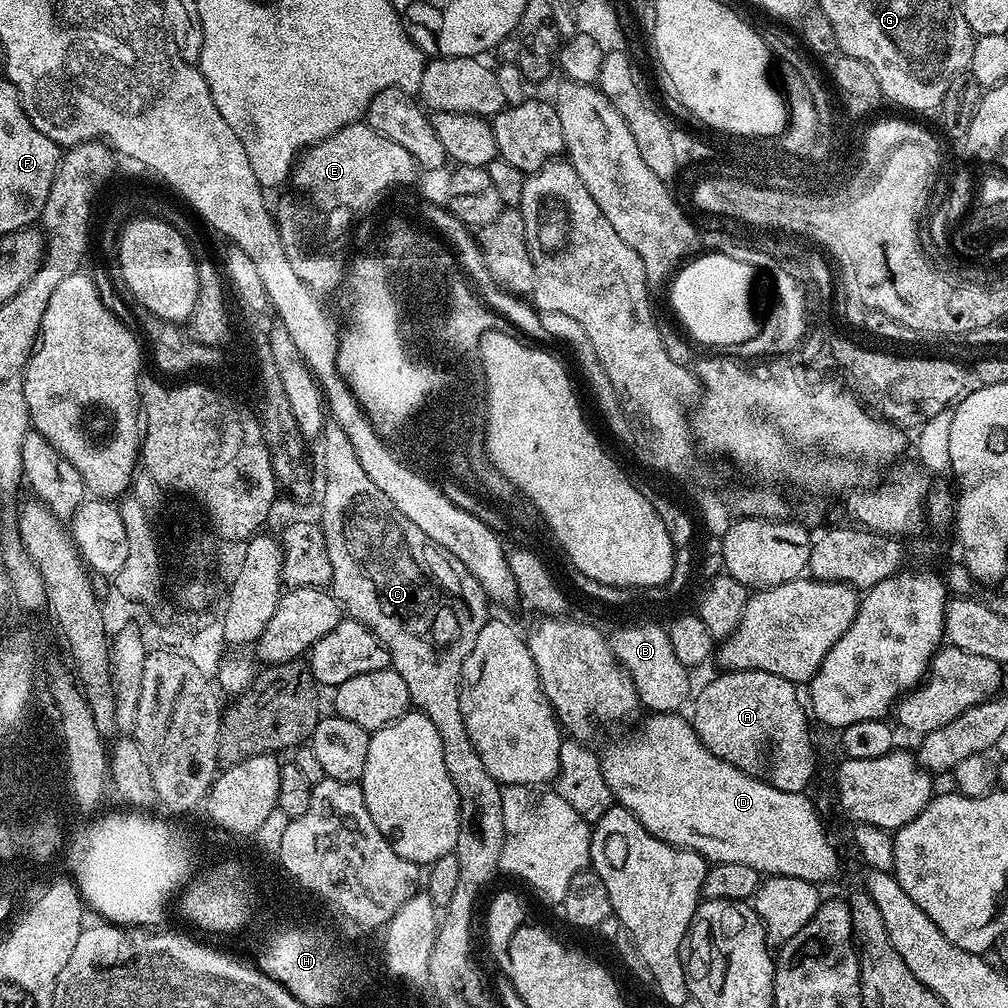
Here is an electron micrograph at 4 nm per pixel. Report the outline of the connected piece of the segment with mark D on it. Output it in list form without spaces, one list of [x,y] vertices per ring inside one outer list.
[[[679,711],[652,712],[637,732],[614,741],[599,754],[602,778],[612,791],[613,801],[630,810],[650,834],[678,848],[691,848],[709,862],[742,862],[742,866],[754,866],[768,876],[793,876],[813,882],[830,879],[840,868],[840,856],[824,837],[824,824],[807,795],[778,790],[718,758],[700,741],[691,719],[683,720],[680,715]]]

